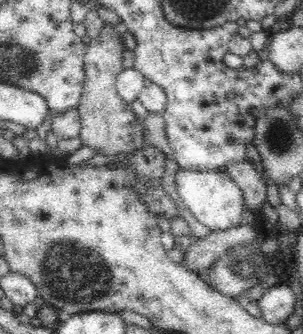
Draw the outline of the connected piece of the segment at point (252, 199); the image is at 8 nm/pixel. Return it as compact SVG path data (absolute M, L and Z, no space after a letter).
M248 159L242 162L230 163L224 167L227 173L243 191L244 207L251 211L260 211L266 199L266 185L260 173Z

